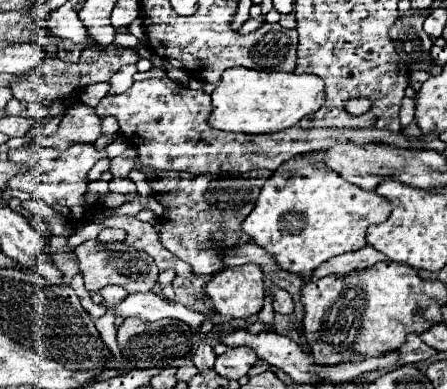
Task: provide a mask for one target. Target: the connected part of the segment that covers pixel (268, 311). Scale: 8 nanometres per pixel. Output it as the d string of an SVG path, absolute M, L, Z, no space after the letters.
M265 297L265 305L263 305L263 309L259 311L259 321L261 321L267 329L273 327L273 307L271 307L271 297Z

